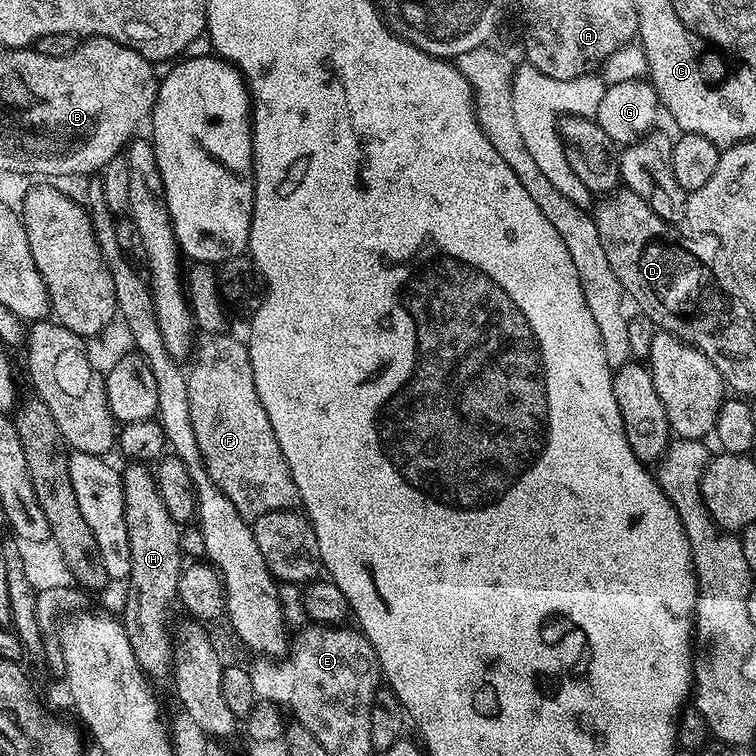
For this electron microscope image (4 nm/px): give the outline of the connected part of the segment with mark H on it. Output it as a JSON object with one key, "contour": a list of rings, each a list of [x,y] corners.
{"contour":[[[132,462],[127,465],[128,469],[123,469],[122,479],[124,481],[124,513],[126,514],[126,534],[128,535],[128,541],[130,542],[130,574],[126,581],[126,587],[128,587],[128,593],[124,596],[124,616],[122,615],[122,623],[124,626],[124,633],[126,638],[130,638],[130,650],[134,654],[136,659],[136,666],[140,669],[141,673],[145,677],[151,678],[151,676],[168,676],[170,669],[174,663],[174,636],[173,633],[168,633],[168,607],[174,604],[176,600],[176,591],[178,590],[178,578],[182,571],[182,549],[180,546],[180,534],[181,529],[174,522],[174,518],[170,518],[170,514],[166,514],[166,506],[162,506],[162,498],[160,497],[160,491],[156,485],[155,477],[151,471],[148,472],[143,463]]]}

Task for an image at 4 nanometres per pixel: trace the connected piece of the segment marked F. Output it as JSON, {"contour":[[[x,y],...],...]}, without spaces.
{"contour":[[[212,334],[204,338],[201,344],[199,341],[186,368],[189,422],[193,426],[194,438],[197,439],[205,470],[209,472],[213,483],[230,502],[234,502],[243,516],[255,518],[265,516],[267,512],[287,512],[300,504],[298,486],[282,454],[282,446],[278,446],[278,438],[274,434],[274,426],[270,426],[266,406],[262,406],[262,398],[258,398],[258,386],[254,382],[247,343],[228,335]]]}

